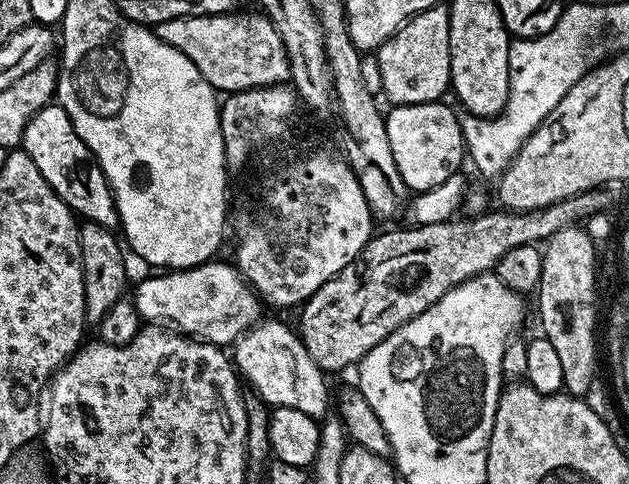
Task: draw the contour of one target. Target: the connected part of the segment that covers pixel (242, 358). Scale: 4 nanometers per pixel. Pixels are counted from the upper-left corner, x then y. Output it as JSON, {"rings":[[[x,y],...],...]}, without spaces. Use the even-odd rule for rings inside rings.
{"rings":[[[261,320],[235,342],[234,365],[239,376],[252,384],[259,400],[268,407],[294,407],[305,415],[324,419],[328,413],[328,381],[325,370],[310,359],[299,332],[280,321]]]}

